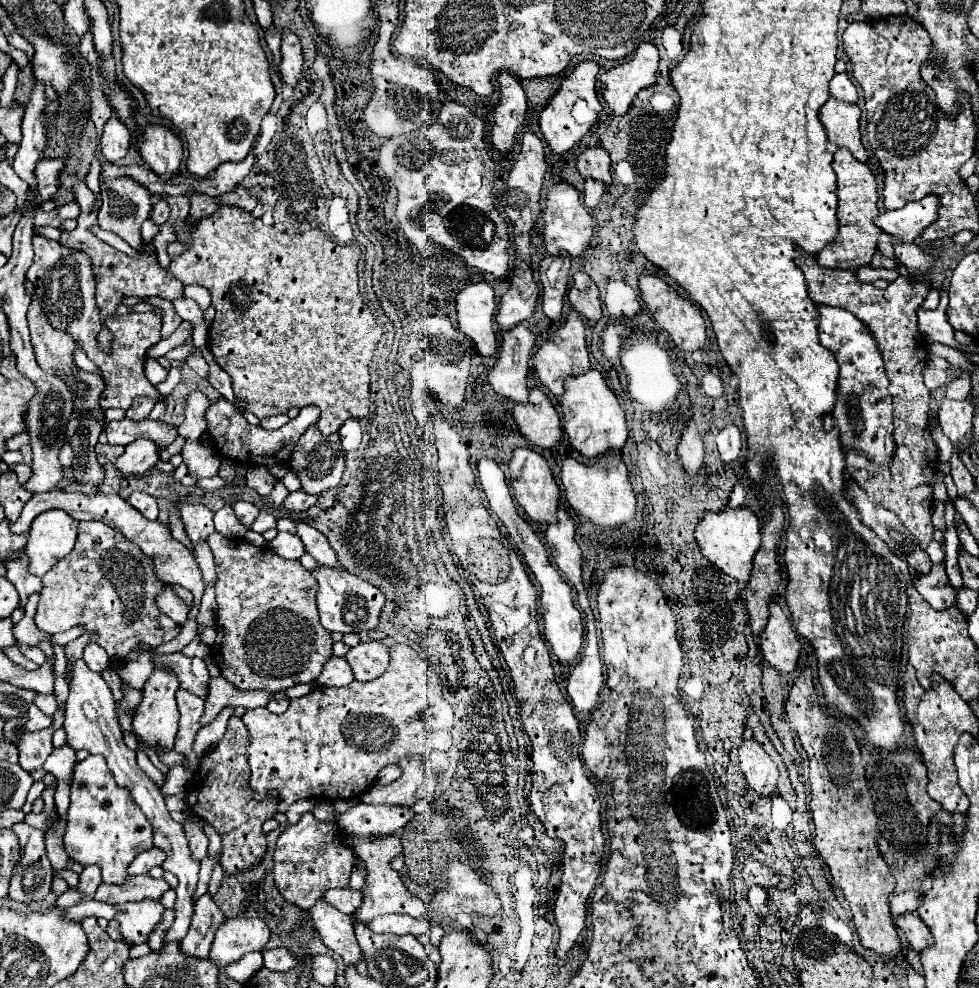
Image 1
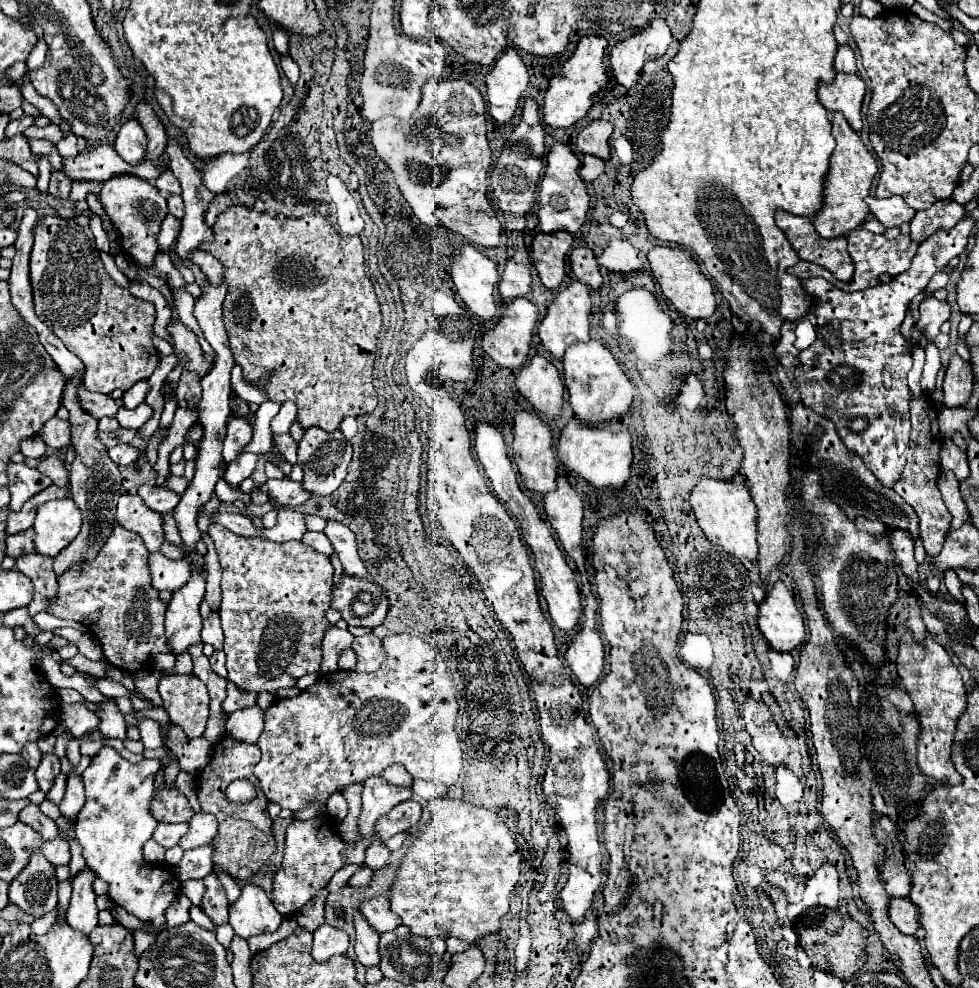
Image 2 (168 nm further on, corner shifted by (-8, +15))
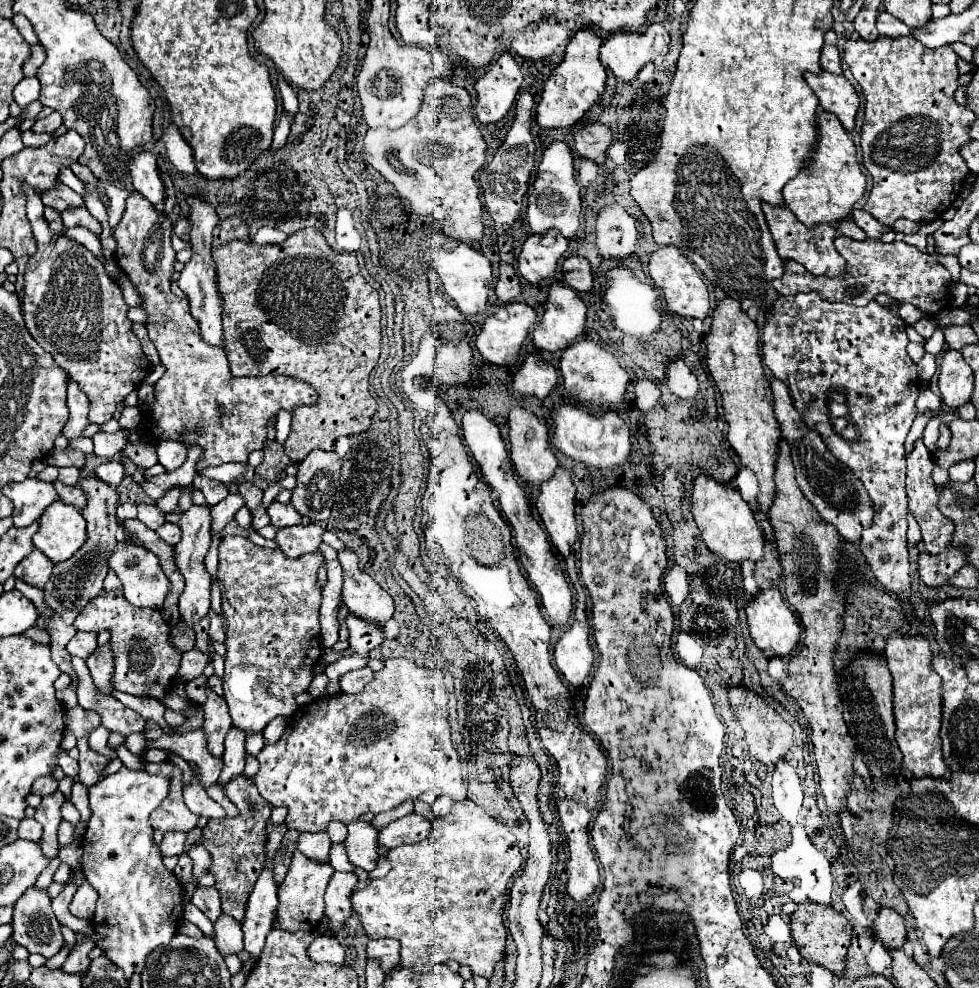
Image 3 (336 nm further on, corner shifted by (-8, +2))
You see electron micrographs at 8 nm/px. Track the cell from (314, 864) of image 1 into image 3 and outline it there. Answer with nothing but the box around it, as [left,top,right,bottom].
[275,850,335,932]

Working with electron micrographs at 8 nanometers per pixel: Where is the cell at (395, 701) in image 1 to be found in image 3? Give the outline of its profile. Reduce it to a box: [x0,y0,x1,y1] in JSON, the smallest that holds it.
[255,658,467,832]

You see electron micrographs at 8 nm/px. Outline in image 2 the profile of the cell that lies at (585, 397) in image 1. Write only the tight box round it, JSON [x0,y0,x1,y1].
[563,339,633,425]

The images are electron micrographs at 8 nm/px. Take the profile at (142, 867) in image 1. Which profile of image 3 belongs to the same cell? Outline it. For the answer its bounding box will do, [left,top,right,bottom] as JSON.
[159,832,185,856]

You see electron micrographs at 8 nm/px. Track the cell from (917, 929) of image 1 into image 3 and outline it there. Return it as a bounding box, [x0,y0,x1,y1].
[871,908,907,950]

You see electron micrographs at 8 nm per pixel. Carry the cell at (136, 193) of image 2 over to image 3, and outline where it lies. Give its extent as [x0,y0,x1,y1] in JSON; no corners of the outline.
[113,192,319,472]

